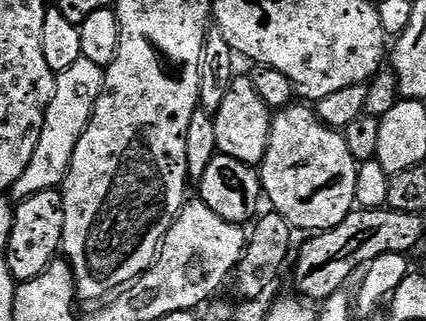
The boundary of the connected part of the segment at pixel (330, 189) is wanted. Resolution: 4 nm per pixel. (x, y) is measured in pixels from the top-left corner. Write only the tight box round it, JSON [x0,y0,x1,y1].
[258,107,358,234]

